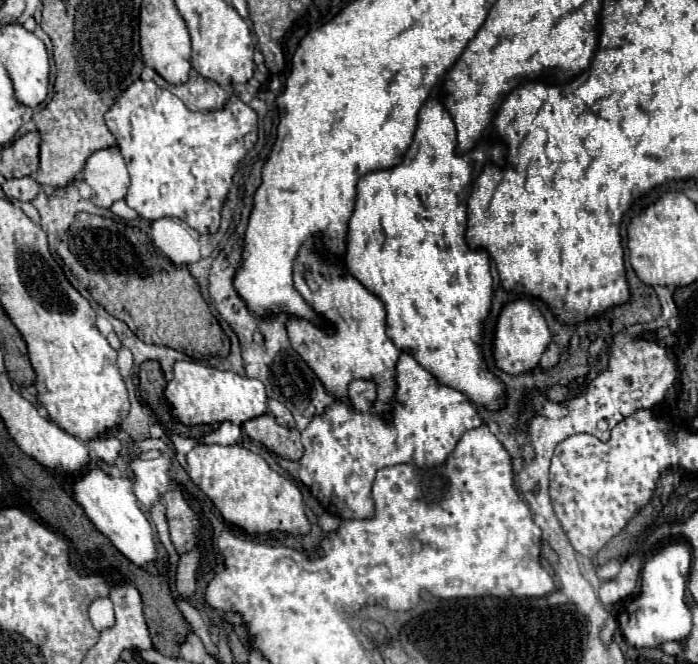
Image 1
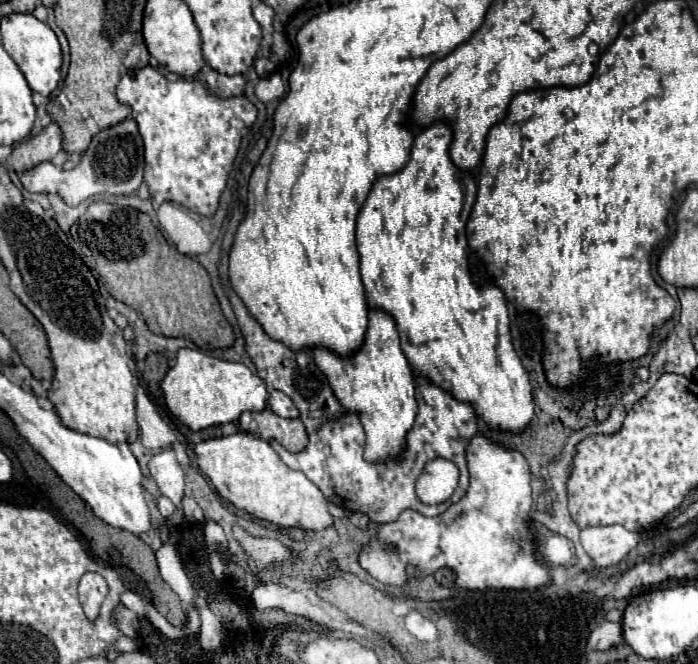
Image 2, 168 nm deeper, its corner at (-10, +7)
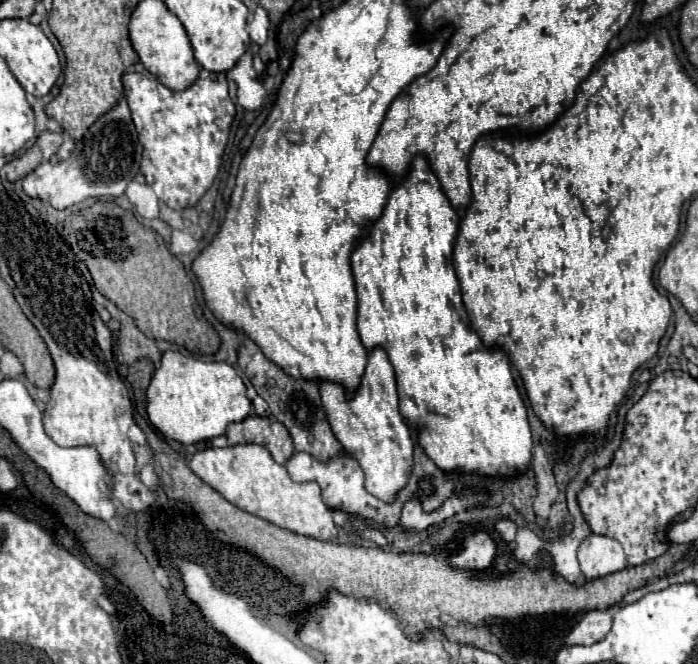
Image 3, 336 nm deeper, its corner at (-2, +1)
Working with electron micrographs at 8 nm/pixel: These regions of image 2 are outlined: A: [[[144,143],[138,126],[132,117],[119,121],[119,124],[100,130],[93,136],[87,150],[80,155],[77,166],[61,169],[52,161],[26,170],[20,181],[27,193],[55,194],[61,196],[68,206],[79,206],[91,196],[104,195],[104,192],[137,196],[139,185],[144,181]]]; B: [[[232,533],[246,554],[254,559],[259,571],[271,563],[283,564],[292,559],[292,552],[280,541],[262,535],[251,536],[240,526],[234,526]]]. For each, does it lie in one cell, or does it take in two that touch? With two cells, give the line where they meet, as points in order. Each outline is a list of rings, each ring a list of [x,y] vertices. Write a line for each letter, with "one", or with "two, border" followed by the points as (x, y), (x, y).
A: one
B: one

